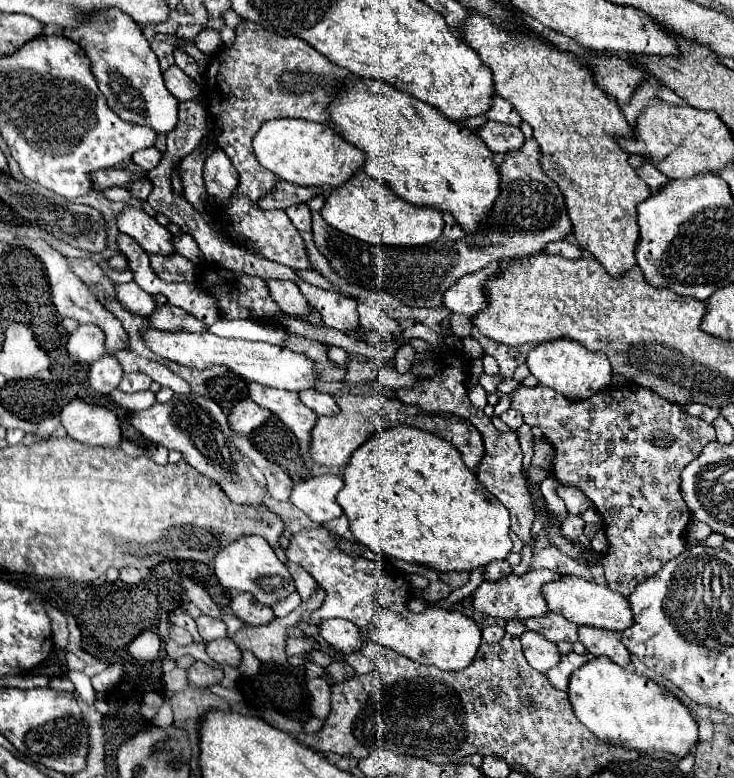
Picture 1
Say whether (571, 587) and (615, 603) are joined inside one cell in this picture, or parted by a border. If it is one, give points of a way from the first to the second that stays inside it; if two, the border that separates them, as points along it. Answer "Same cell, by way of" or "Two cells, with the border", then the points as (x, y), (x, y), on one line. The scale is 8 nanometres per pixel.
Same cell, by way of (593, 600)

